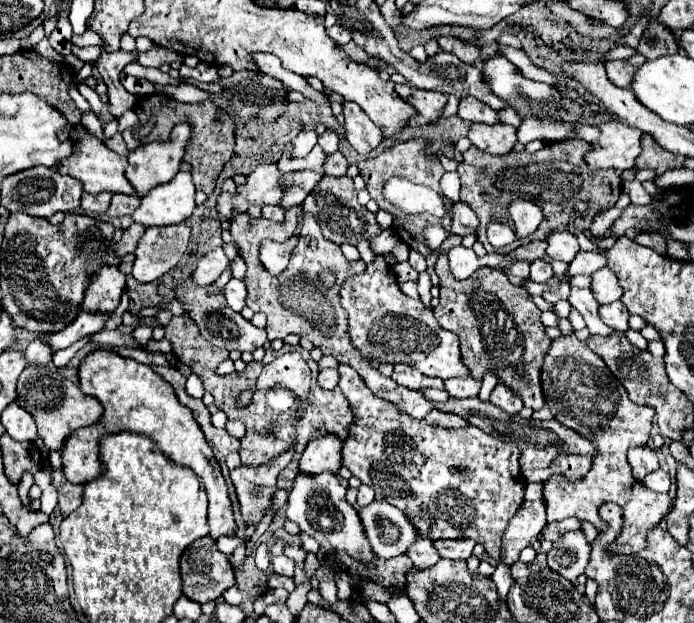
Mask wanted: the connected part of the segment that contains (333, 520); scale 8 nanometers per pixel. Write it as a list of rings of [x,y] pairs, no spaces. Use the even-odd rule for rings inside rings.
[[[321,472],[321,474],[297,474],[293,488],[287,498],[287,518],[293,520],[303,532],[313,536],[321,548],[325,550],[343,550],[361,562],[369,562],[373,558],[371,544],[365,536],[357,510],[347,502],[345,488],[339,482],[337,474]]]

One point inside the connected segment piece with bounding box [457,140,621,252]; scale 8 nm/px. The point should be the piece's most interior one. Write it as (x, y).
(554, 178)

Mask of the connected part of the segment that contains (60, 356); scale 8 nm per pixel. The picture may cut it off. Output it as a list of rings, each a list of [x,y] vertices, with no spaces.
[[[86,336],[81,340],[77,341],[75,344],[66,349],[61,349],[57,351],[53,357],[53,364],[57,368],[64,367],[68,362],[74,357],[74,355],[83,348],[88,342],[91,336]]]

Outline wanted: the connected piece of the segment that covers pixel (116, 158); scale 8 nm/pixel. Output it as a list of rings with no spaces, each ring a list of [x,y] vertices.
[[[71,130],[69,134],[73,140],[79,140],[79,152],[73,152],[65,162],[57,166],[61,174],[73,176],[83,182],[83,190],[89,194],[99,194],[99,192],[111,192],[111,194],[127,194],[127,196],[137,196],[133,194],[133,186],[129,186],[129,180],[125,178],[125,168],[127,168],[127,158],[113,152],[111,148],[105,146],[103,140],[95,138],[89,132],[77,132]]]

